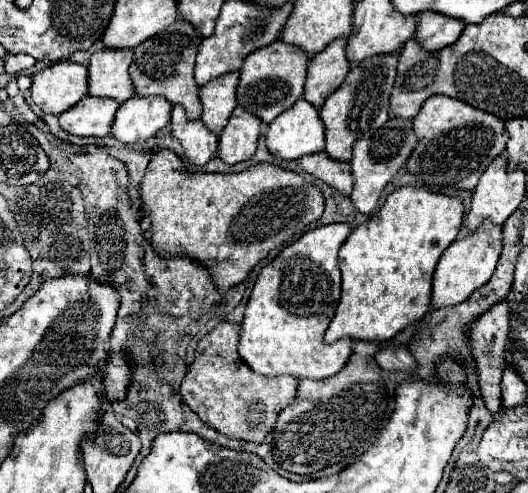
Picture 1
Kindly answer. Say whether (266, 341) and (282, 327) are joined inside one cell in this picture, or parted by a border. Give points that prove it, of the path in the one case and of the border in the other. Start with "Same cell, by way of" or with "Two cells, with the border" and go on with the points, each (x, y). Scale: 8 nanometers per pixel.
Same cell, by way of (275, 334)

